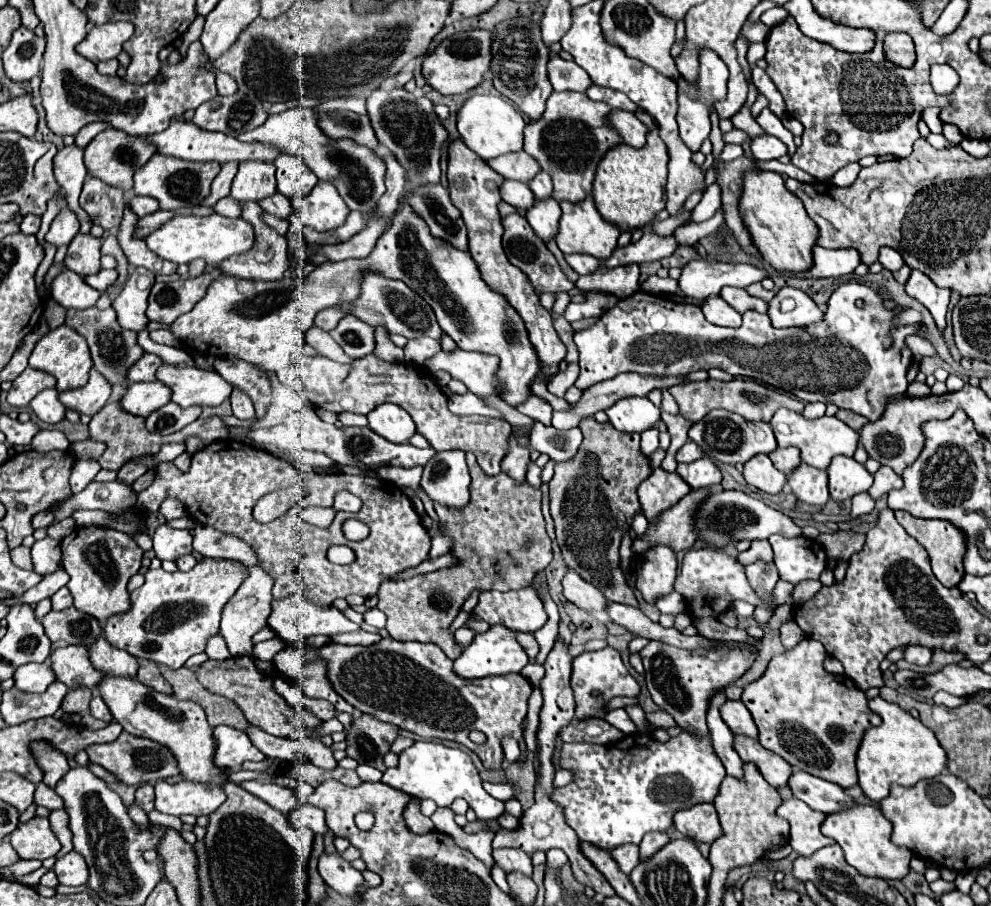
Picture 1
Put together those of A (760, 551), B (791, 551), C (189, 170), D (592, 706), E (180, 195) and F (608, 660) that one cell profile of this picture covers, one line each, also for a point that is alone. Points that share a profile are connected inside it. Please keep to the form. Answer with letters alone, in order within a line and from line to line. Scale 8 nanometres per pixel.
A
B
C E
D F

